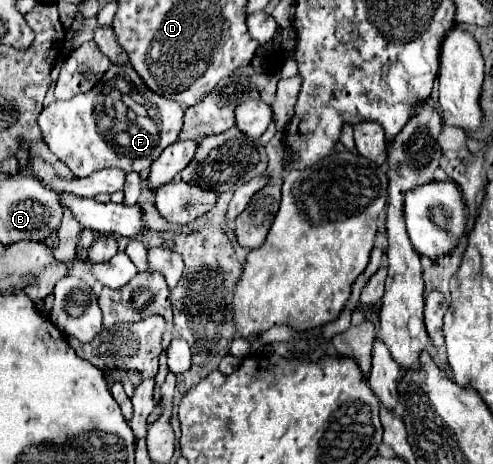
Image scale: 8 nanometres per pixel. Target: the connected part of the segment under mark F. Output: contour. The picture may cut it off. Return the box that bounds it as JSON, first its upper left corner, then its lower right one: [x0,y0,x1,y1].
[39,64,183,176]

